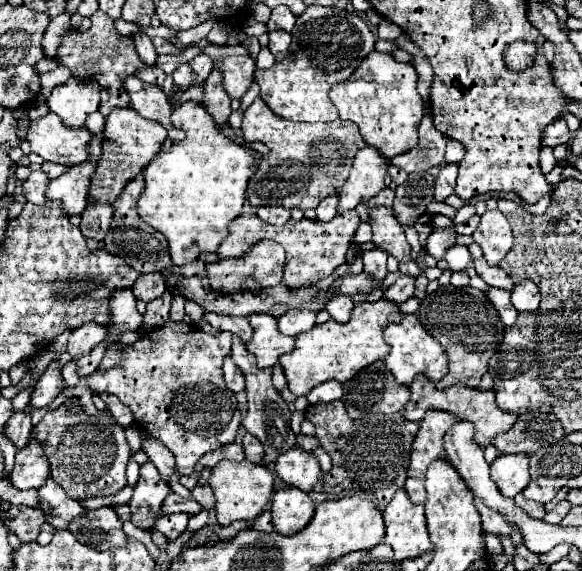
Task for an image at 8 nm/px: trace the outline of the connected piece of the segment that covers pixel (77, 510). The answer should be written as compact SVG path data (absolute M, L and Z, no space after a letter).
M50 477L46 479L46 485L38 489L38 499L40 499L40 511L46 515L46 521L56 529L68 527L68 521L84 515L86 511L78 501L70 499L66 491Z

